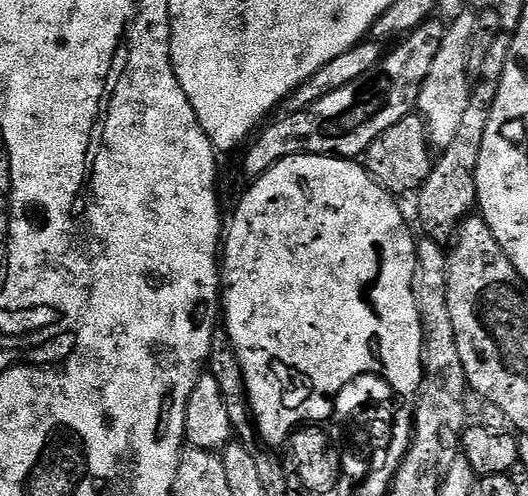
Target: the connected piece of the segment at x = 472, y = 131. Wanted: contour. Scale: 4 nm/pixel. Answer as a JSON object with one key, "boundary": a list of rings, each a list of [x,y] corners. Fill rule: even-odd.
{"boundary":[[[479,81],[471,89],[468,112],[464,112],[464,121],[456,132],[456,140],[435,161],[430,169],[428,180],[417,191],[418,222],[422,225],[422,234],[433,238],[435,242],[445,243],[446,237],[457,231],[460,223],[475,209],[478,200],[478,189],[473,170],[480,164],[480,148],[484,144],[484,128],[488,128],[490,104],[498,95],[498,83]]]}

